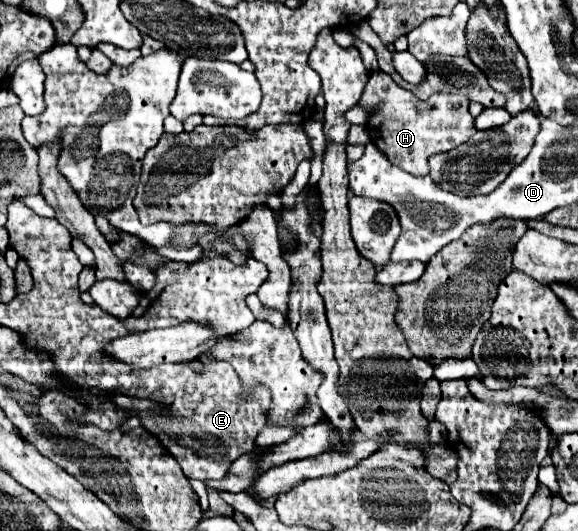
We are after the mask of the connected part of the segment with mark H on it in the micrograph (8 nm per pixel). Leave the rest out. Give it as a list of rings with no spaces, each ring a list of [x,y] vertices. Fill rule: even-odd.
[[[375,72],[369,76],[359,106],[371,110],[367,128],[371,140],[377,140],[373,144],[383,150],[391,164],[403,168],[409,174],[429,174],[427,160],[431,154],[453,150],[477,132],[475,118],[469,114],[469,100],[465,96],[437,92],[427,100],[419,100],[413,92],[397,86],[385,72]]]

